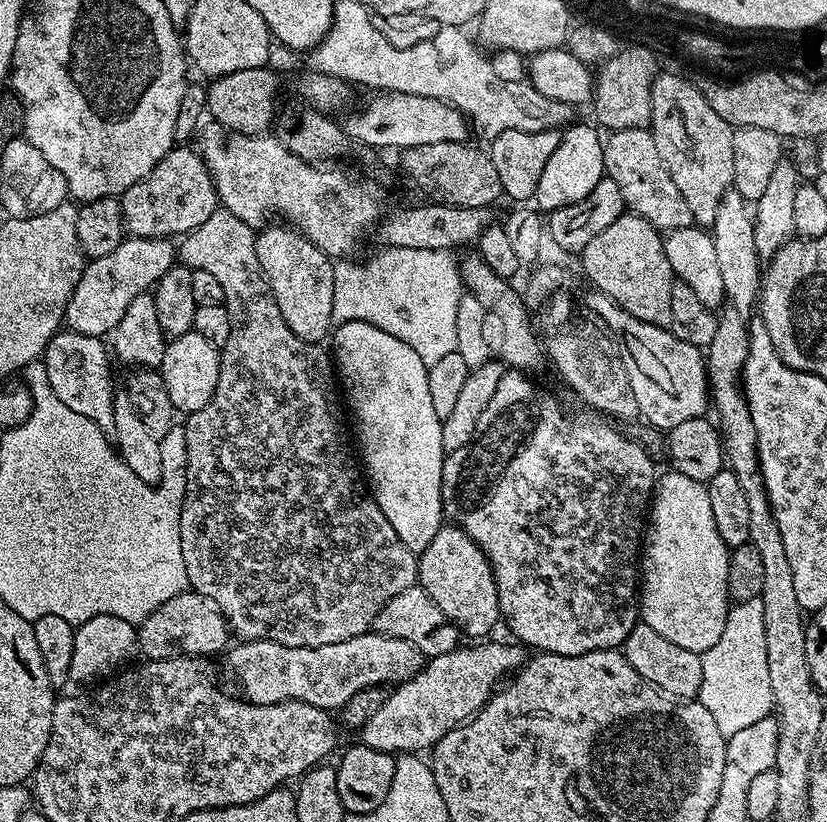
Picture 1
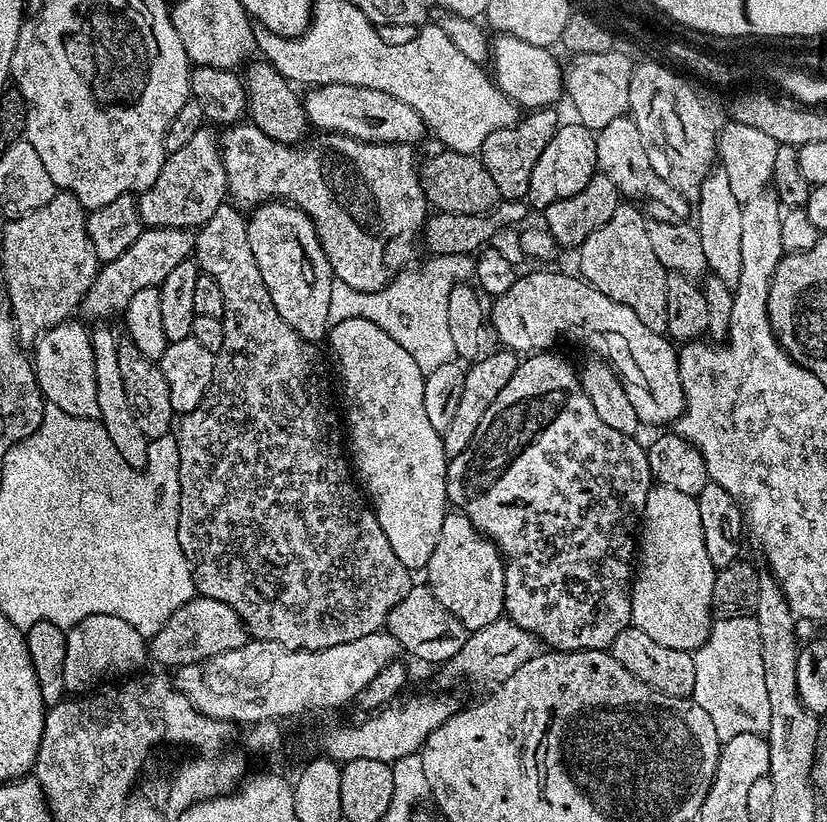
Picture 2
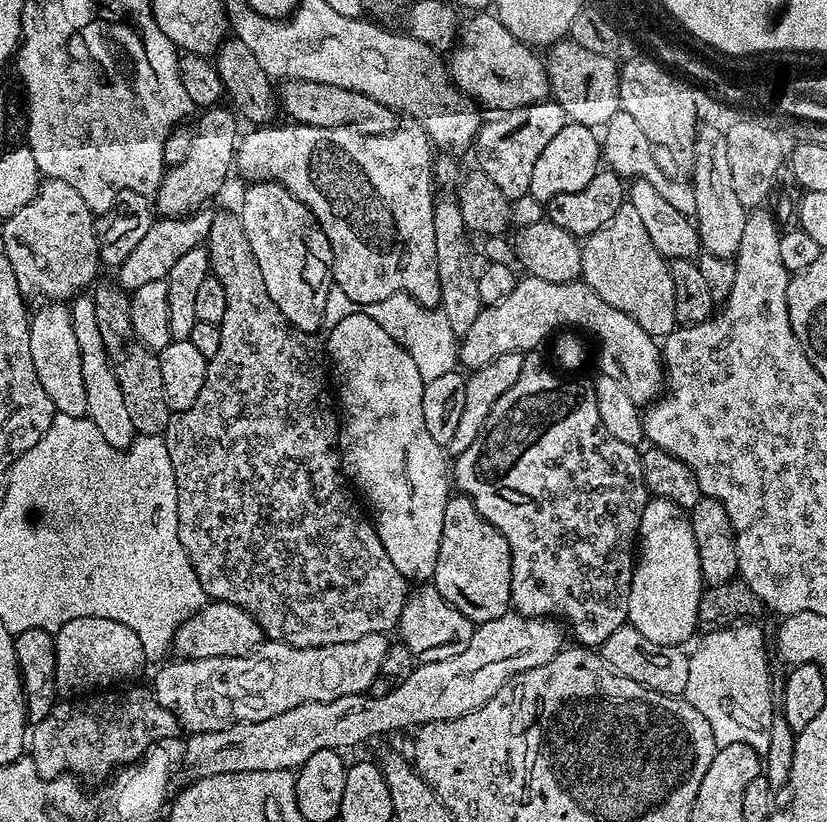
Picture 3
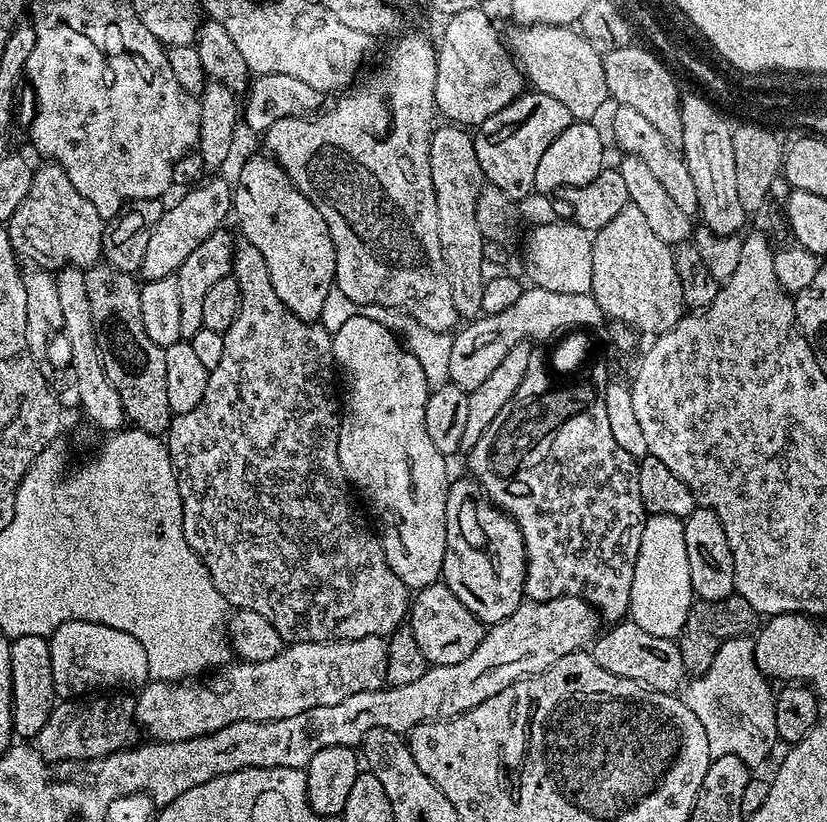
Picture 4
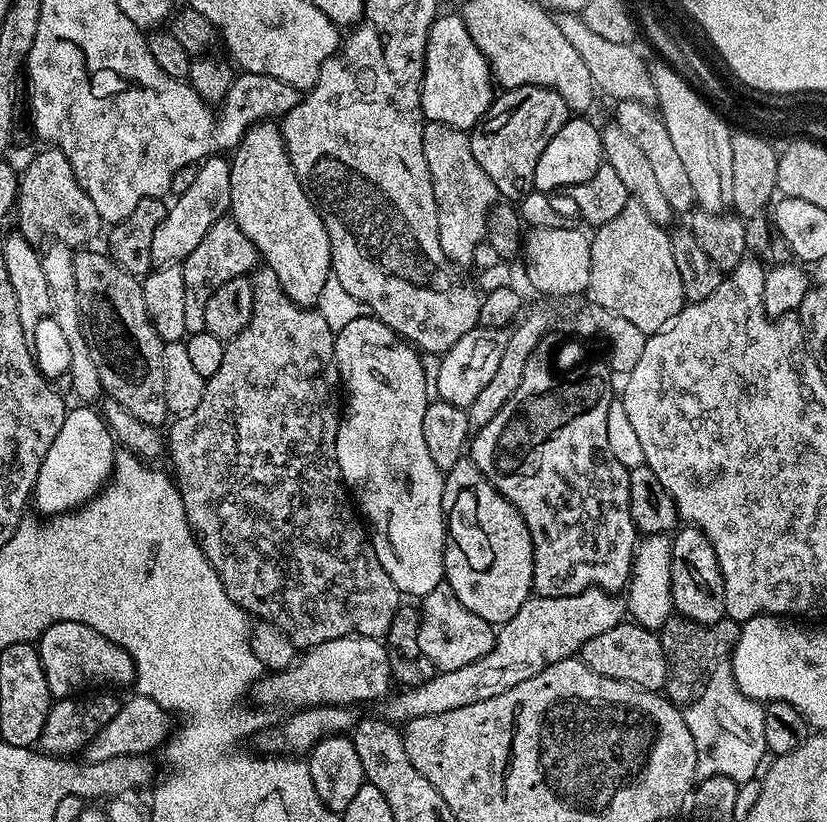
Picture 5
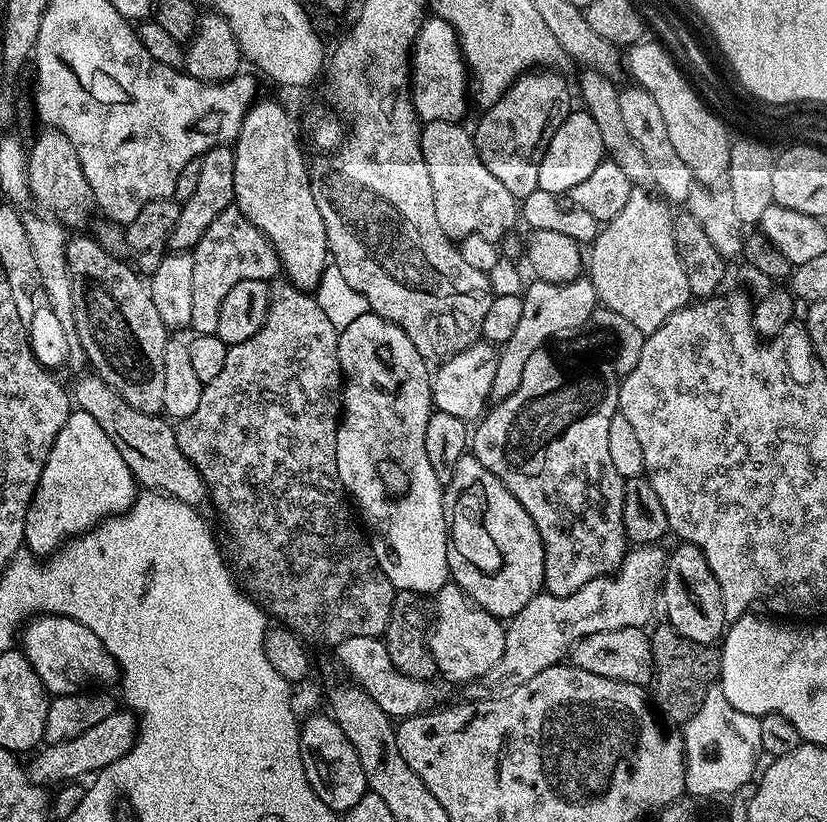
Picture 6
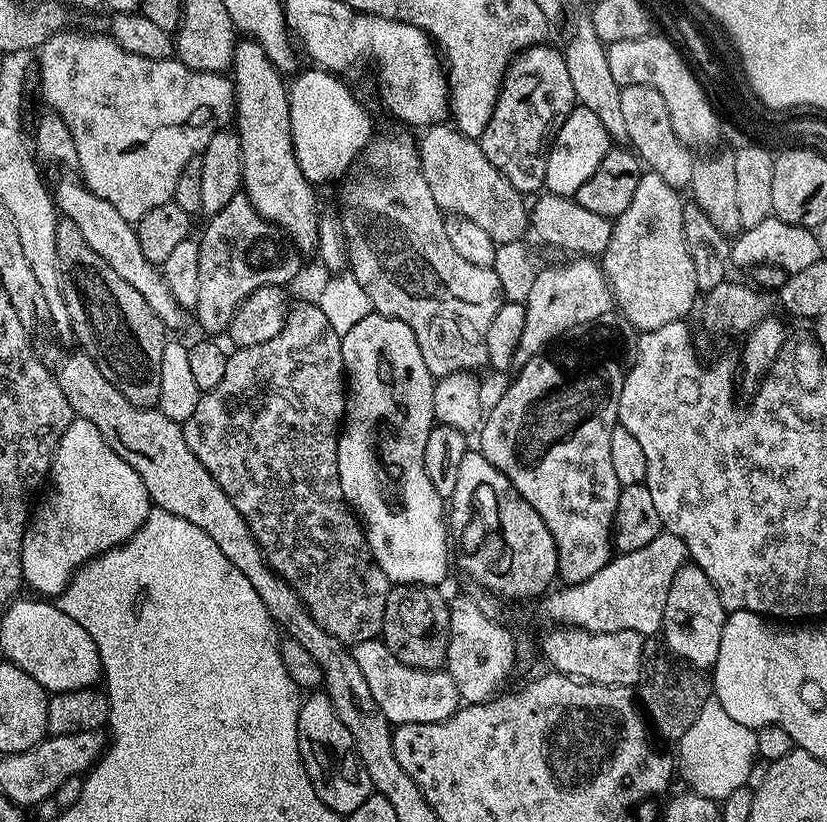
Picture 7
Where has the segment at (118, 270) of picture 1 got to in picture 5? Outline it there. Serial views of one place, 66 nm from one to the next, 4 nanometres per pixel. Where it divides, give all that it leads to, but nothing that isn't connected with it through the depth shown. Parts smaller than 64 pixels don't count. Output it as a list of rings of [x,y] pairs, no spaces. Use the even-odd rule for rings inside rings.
[[[223,155],[210,156],[201,160],[197,177],[193,183],[167,205],[162,222],[158,222],[158,230],[154,230],[154,242],[151,243],[153,265],[180,264],[190,254],[190,250],[198,247],[206,230],[214,226],[214,222],[229,215],[230,202],[230,163]]]

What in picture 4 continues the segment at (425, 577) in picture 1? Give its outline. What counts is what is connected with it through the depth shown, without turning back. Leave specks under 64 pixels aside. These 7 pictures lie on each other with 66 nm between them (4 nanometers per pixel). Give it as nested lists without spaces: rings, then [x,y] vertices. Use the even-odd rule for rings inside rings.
[[[453,479],[448,485],[446,498],[446,554],[442,582],[480,620],[485,626],[491,626],[510,618],[514,610],[522,603],[524,595],[524,543],[522,534],[513,520],[505,513],[493,511],[492,524],[484,529],[480,521],[480,508],[472,496],[480,496],[482,489],[475,479]],[[492,540],[504,540],[508,551],[508,568],[496,557],[496,544]]]

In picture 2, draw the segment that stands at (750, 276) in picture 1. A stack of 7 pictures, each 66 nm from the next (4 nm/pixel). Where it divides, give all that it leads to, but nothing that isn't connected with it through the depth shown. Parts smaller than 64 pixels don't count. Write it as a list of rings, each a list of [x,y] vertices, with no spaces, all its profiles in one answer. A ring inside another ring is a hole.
[[[722,168],[715,169],[703,180],[696,199],[698,218],[696,225],[702,250],[705,251],[709,271],[720,281],[735,287],[741,278],[742,270],[742,208],[731,191],[730,182]]]

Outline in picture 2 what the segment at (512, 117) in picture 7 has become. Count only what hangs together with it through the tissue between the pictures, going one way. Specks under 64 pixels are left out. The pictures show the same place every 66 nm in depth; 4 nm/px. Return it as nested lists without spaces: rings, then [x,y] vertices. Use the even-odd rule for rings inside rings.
[[[552,106],[531,111],[516,123],[502,130],[494,130],[494,134],[490,134],[486,142],[482,142],[479,158],[486,170],[490,170],[490,178],[494,178],[494,186],[498,186],[503,199],[524,200],[527,197],[530,190],[530,174],[534,174],[538,158],[542,158],[542,150],[550,146],[550,138],[554,138],[561,126],[562,120],[561,117],[556,117],[556,111]]]

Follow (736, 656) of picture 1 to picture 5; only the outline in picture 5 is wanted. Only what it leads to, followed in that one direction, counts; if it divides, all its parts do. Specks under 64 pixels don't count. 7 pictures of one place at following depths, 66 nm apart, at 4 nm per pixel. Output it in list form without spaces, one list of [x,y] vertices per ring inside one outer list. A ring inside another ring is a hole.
[[[728,664],[717,665],[711,675],[703,694],[685,709],[685,720],[694,737],[696,750],[696,773],[699,777],[730,777],[737,784],[753,780],[759,773],[761,760],[768,754],[765,738],[765,707],[741,692],[733,676],[732,667]]]

